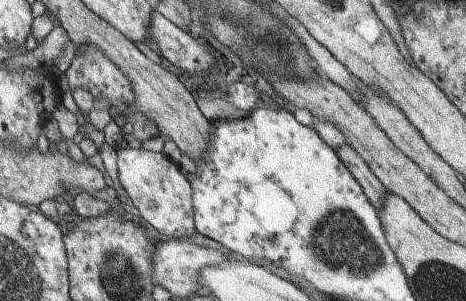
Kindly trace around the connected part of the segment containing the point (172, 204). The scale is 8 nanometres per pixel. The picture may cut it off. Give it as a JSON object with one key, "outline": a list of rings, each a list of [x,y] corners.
{"outline":[[[121,148],[117,152],[118,178],[129,196],[129,205],[158,233],[171,239],[187,239],[197,232],[191,186],[179,166],[163,152]]]}

